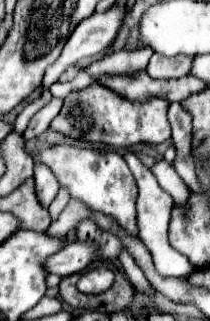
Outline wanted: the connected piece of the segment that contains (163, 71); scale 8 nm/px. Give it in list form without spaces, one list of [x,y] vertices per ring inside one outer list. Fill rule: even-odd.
[[[153,54],[147,66],[147,74],[159,80],[165,78],[181,78],[187,76],[191,70],[191,62],[193,58],[189,56],[175,56],[175,58],[167,58],[161,54]]]

